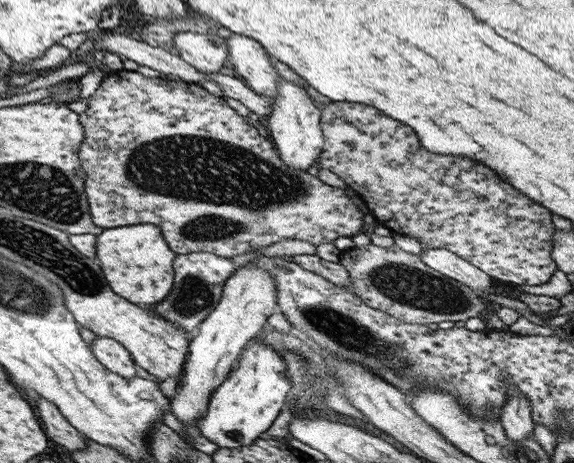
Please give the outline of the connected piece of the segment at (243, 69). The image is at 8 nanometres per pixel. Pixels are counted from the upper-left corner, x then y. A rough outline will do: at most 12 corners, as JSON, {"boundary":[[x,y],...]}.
{"boundary":[[224,39],[228,60],[254,93],[274,99],[278,75],[254,39]]}

